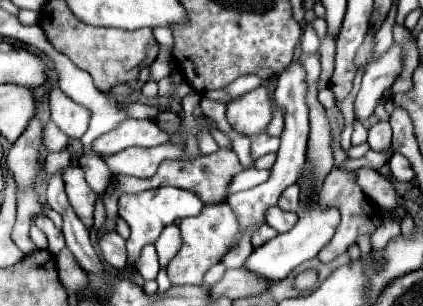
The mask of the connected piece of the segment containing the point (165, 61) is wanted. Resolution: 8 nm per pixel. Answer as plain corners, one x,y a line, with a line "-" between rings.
160,46
160,52
158,52
154,64
150,66
150,72
152,72
150,80
160,80
164,76
170,76
170,60
172,60
170,50
166,46

